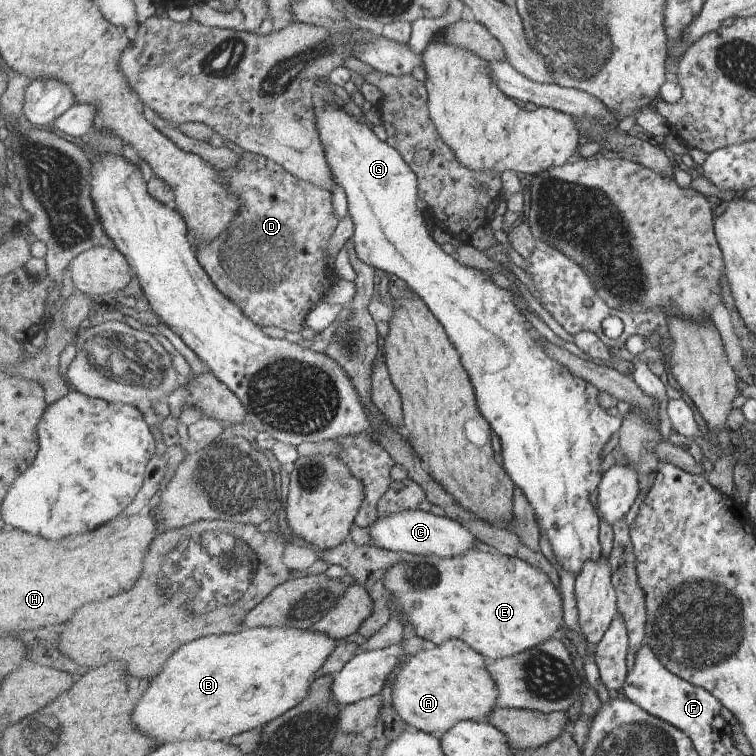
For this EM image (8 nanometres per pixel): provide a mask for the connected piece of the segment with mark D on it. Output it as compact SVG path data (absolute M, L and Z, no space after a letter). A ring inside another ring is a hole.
M247 151L240 156L235 167L226 172L225 182L241 200L241 208L237 218L221 236L205 246L196 244L199 262L215 286L234 300L259 327L304 334L310 312L317 304L323 303L323 296L327 296L327 290L335 284L336 275L327 266L329 238L339 226L339 218L331 206L331 192L311 180L291 174L271 159L257 154L251 156Z

